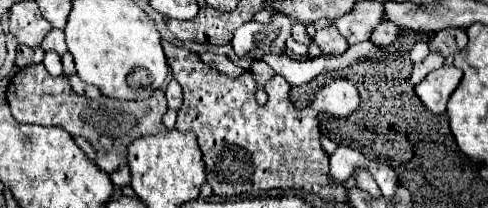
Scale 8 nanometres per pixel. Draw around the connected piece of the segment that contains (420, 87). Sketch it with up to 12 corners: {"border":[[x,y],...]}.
{"border":[[455,66],[433,70],[415,86],[433,114],[443,114],[463,72]]}

